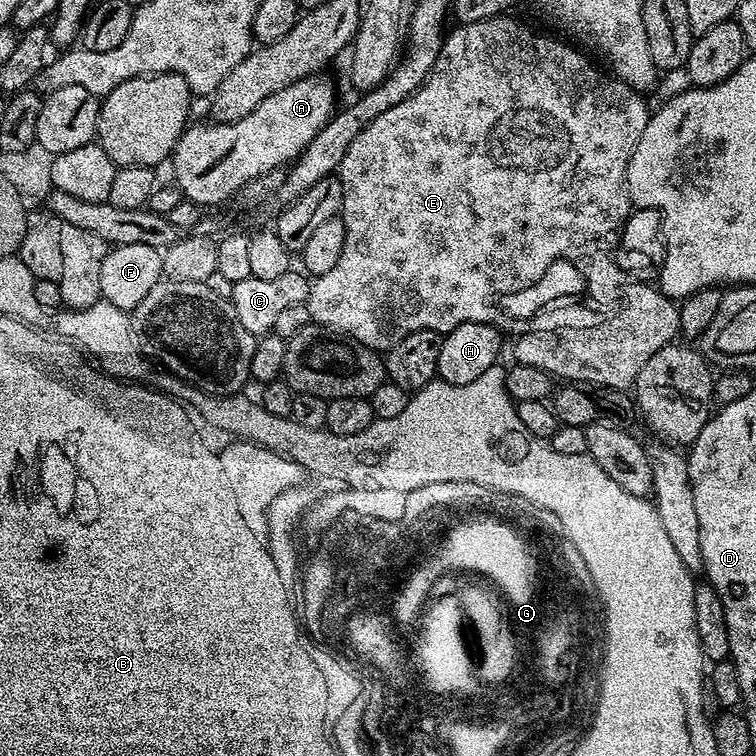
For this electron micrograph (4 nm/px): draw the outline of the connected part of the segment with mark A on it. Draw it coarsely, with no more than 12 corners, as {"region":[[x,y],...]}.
{"region":[[313,74],[246,118],[184,129],[175,187],[201,206],[295,162],[337,111]]}

